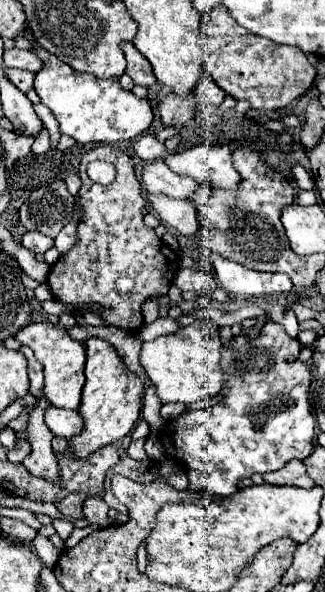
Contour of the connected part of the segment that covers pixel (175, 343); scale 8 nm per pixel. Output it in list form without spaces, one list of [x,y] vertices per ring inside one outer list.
[[[200,324],[184,326],[176,334],[160,336],[142,344],[140,364],[144,366],[150,382],[156,388],[156,396],[162,404],[182,402],[192,404],[218,394],[224,386],[224,372],[220,366],[222,344],[218,334],[210,334]]]

